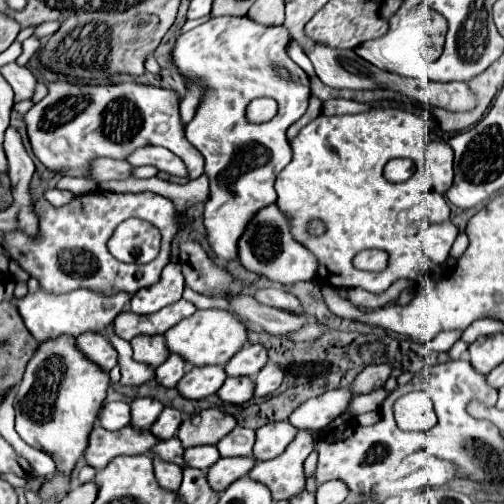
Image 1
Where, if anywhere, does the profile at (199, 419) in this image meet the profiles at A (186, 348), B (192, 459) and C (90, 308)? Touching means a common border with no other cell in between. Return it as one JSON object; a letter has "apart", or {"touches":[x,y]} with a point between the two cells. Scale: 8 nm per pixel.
{"A":"apart","B":{"touches":[201,445]},"C":"apart"}

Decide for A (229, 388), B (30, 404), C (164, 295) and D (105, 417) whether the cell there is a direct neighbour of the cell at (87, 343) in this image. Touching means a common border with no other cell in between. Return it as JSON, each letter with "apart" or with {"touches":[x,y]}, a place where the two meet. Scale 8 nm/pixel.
{"A":"apart","B":{"touches":[88,357]},"C":"apart","D":"apart"}

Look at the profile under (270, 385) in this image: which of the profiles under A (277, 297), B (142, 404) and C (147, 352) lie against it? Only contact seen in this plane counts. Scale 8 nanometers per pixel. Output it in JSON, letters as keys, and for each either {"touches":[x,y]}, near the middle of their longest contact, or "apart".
{"A":"apart","B":"apart","C":"apart"}

